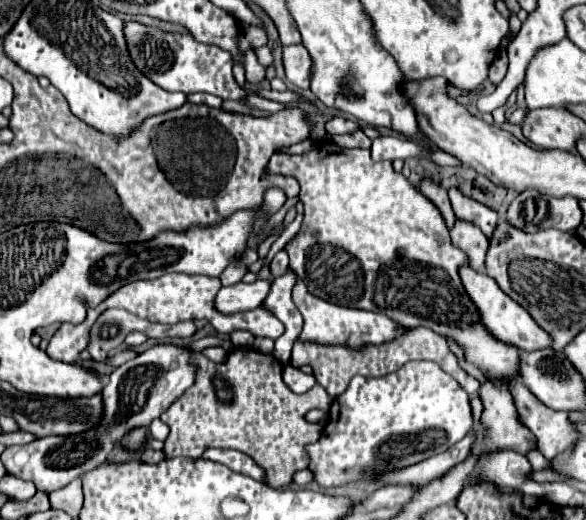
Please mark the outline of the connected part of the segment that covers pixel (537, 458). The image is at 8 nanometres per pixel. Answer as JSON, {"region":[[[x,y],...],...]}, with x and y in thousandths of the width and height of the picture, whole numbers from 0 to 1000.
{"region":[[[918,863],[915,865],[908,865],[908,869],[904,869],[899,875],[899,881],[906,892],[906,898],[910,904],[913,906],[920,906],[925,902],[930,902],[930,898],[935,898],[939,888],[937,885],[933,885]]]}

